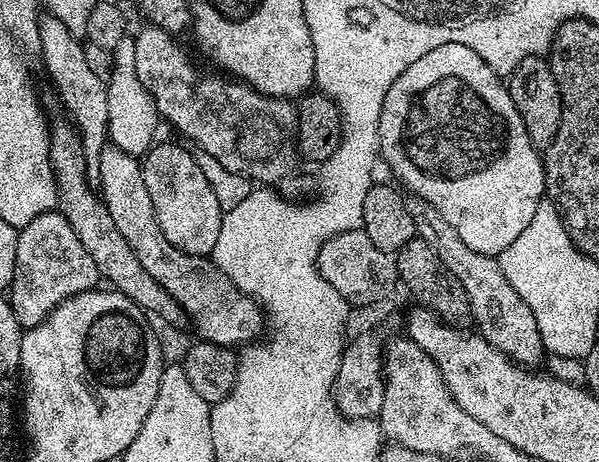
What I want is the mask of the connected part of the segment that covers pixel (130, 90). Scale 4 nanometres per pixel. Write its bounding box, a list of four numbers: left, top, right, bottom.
[106,37,160,157]

